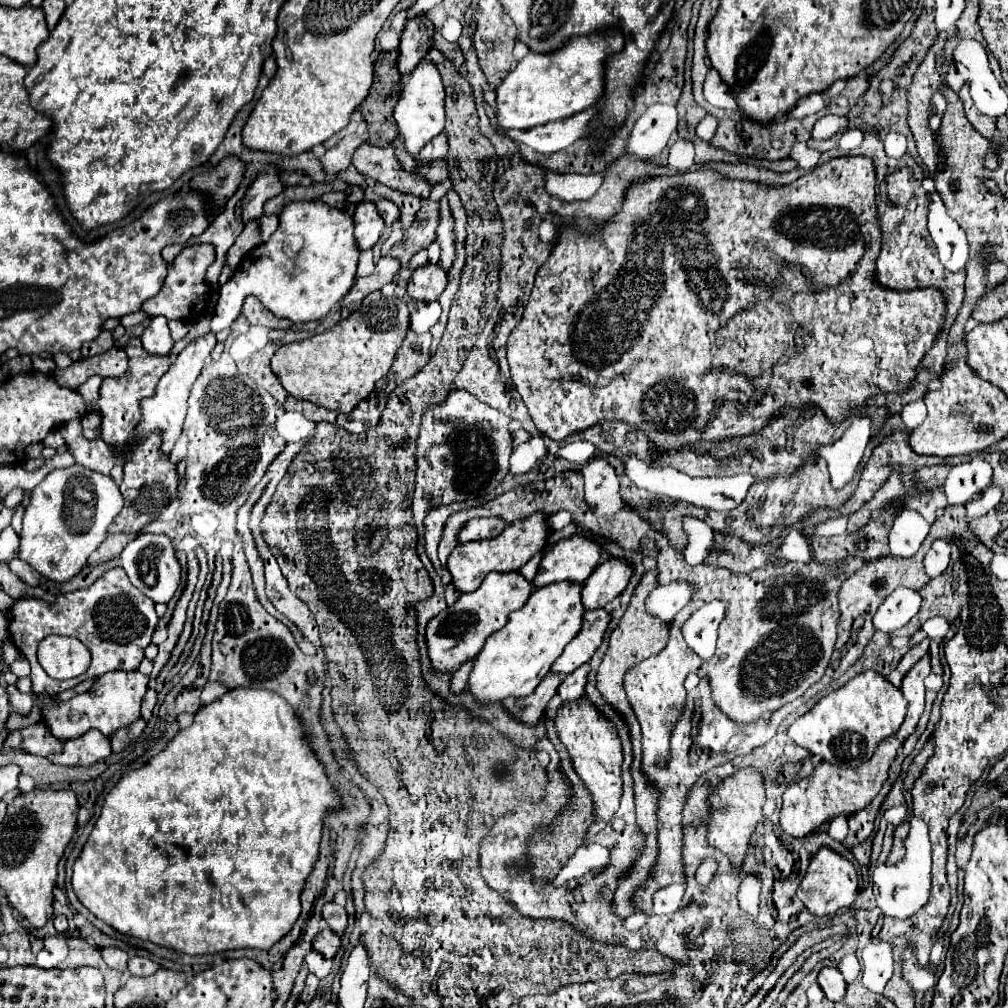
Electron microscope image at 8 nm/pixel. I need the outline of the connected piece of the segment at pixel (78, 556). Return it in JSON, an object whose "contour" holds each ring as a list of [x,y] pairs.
{"contour":[[[70,465],[66,469],[56,469],[44,477],[34,489],[28,509],[24,511],[24,523],[20,533],[20,553],[18,557],[26,561],[32,569],[42,573],[50,581],[70,581],[88,561],[90,553],[106,539],[106,531],[116,515],[124,507],[124,497],[112,477],[84,469],[82,465]]]}

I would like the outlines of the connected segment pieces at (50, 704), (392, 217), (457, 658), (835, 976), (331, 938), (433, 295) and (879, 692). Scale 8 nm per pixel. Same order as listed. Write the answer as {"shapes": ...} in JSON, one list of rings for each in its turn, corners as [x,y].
{"shapes":[[[[112,671],[98,677],[90,691],[66,703],[56,705],[56,697],[36,697],[36,701],[44,707],[44,723],[50,727],[52,735],[62,741],[80,737],[90,729],[100,729],[106,737],[110,737],[116,729],[140,719],[140,703],[148,691],[148,681],[150,677],[140,671]]],[[[376,199],[374,203],[376,203],[376,207],[378,207],[380,215],[384,217],[386,227],[392,227],[392,223],[400,219],[400,209],[398,209],[392,201],[388,201],[388,199]]],[[[508,571],[508,573],[488,573],[488,577],[476,591],[462,593],[452,607],[436,615],[426,627],[428,655],[432,659],[434,669],[442,673],[452,673],[462,663],[474,659],[482,651],[486,639],[506,625],[508,615],[526,605],[532,591],[534,591],[532,581],[528,581],[518,571]]],[[[822,967],[818,983],[830,1001],[842,1001],[846,995],[846,981],[836,967]]],[[[324,929],[316,935],[316,939],[312,941],[312,947],[318,953],[322,953],[326,959],[332,959],[340,949],[340,937],[336,933],[332,933],[330,929]]],[[[426,263],[412,271],[408,293],[416,301],[436,301],[446,289],[446,283],[446,269],[440,263]]],[[[864,671],[850,679],[844,687],[832,691],[820,699],[806,715],[798,717],[790,729],[788,737],[818,755],[822,761],[844,767],[860,767],[866,763],[878,743],[896,733],[906,715],[906,699],[886,677],[876,671]]]]}

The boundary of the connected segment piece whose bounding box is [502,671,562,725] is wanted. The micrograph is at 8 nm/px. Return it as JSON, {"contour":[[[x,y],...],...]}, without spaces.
{"contour":[[[550,671],[548,677],[544,677],[544,681],[540,681],[540,685],[536,687],[536,691],[532,695],[506,697],[502,703],[514,717],[518,717],[524,723],[534,725],[544,717],[544,709],[546,709],[548,701],[556,695],[560,683],[562,683],[562,675]]]}

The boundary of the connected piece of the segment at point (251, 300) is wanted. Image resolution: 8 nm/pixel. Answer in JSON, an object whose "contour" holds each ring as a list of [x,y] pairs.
{"contour":[[[246,297],[242,315],[248,319],[250,325],[264,325],[268,329],[290,329],[292,327],[288,319],[274,317],[274,313],[270,313],[256,297]]]}

